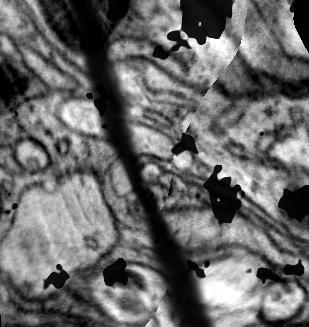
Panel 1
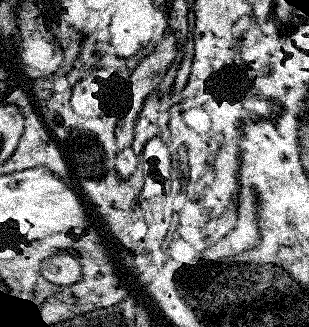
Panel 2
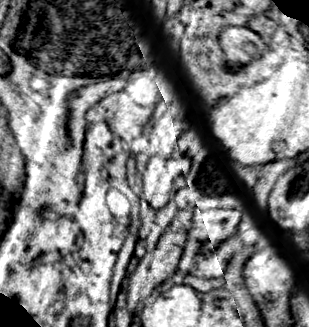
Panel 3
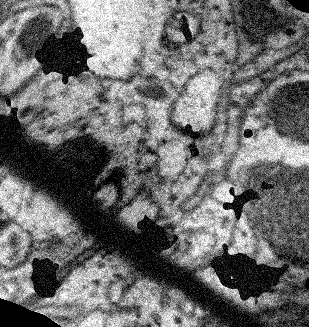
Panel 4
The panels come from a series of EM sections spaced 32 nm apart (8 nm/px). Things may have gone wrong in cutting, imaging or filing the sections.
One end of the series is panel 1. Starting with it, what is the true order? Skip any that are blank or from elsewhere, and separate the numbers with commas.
1, 3, 2, 4

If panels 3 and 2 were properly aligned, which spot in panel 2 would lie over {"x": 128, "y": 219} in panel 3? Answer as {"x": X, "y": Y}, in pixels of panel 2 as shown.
{"x": 181, "y": 108}

